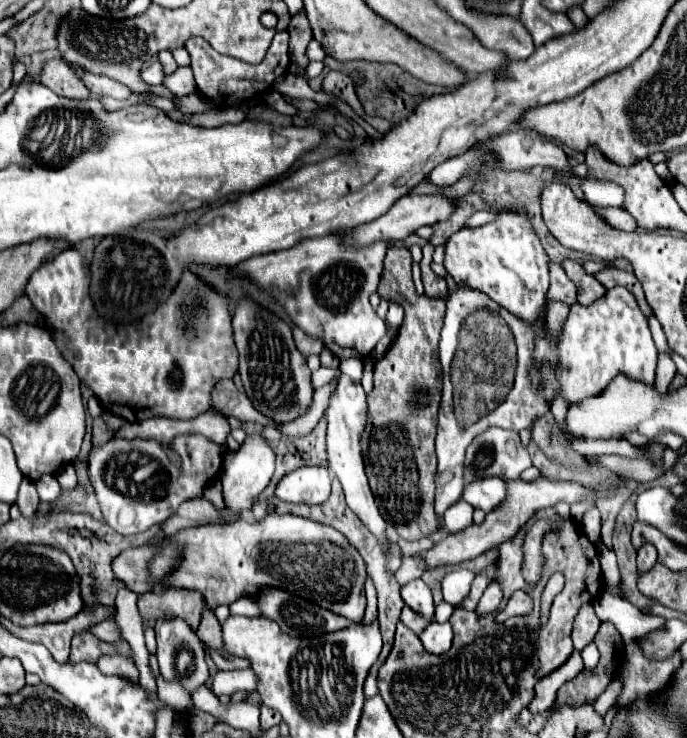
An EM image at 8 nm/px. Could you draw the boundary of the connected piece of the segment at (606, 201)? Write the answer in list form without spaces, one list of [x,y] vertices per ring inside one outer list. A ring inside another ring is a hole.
[[[582,178],[582,190],[586,194],[586,200],[598,208],[616,208],[622,202],[622,188],[610,182],[598,184],[596,180],[586,180]]]

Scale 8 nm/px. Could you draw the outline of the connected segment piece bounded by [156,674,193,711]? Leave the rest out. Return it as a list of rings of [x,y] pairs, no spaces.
[[[161,674],[156,677],[158,697],[162,701],[181,711],[190,711],[193,708],[191,693],[189,693],[178,680],[165,680]]]

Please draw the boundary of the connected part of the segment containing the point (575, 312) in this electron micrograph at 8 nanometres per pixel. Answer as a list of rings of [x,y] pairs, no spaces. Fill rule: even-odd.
[[[617,285],[606,290],[606,294],[590,306],[572,304],[568,318],[556,336],[552,336],[548,328],[546,332],[538,328],[532,360],[546,402],[552,404],[554,396],[562,394],[566,404],[572,406],[584,398],[602,394],[618,374],[652,386],[658,350],[648,328],[648,318],[638,308],[636,298],[626,287]]]

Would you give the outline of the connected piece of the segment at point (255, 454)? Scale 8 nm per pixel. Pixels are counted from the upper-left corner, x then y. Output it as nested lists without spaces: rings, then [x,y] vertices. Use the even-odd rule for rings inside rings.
[[[250,434],[246,438],[246,442],[240,445],[228,435],[228,446],[232,451],[238,451],[236,454],[230,454],[224,460],[224,468],[220,474],[220,482],[222,482],[222,496],[224,496],[224,504],[228,512],[240,514],[244,510],[252,508],[252,500],[258,498],[258,494],[268,486],[272,474],[274,474],[274,452],[270,450],[270,444],[260,436],[260,434]]]

